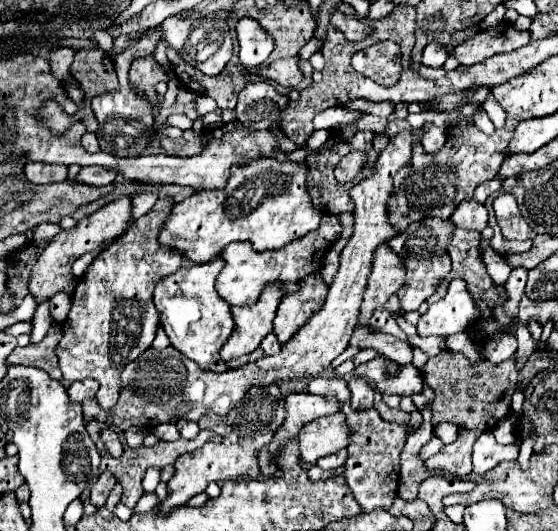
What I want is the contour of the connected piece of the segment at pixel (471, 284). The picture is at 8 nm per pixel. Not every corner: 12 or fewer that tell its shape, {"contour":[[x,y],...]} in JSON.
{"contour":[[454,231],[452,269],[438,285],[442,299],[456,277],[468,283],[478,311],[504,309],[504,285],[486,273],[478,251],[480,233]]}

